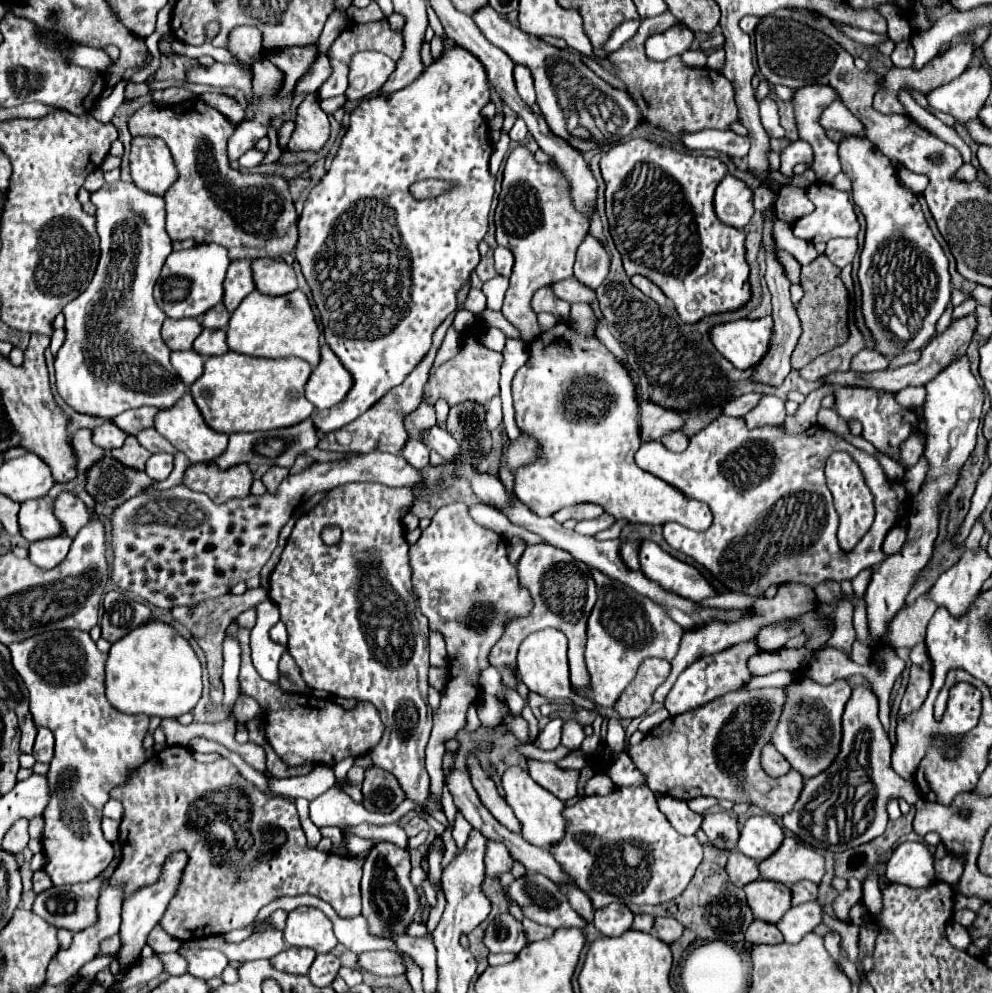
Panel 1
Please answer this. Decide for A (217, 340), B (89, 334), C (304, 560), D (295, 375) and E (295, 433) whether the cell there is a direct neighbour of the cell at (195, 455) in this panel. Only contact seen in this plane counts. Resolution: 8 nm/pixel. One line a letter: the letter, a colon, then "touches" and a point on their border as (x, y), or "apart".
A: apart
B: touches (175, 403)
C: apart
D: touches (203, 417)
E: touches (224, 450)

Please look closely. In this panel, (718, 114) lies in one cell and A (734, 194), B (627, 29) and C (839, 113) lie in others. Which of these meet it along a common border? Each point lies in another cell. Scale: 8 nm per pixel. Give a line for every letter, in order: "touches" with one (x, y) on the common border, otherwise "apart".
A: apart
B: touches (628, 39)
C: apart

